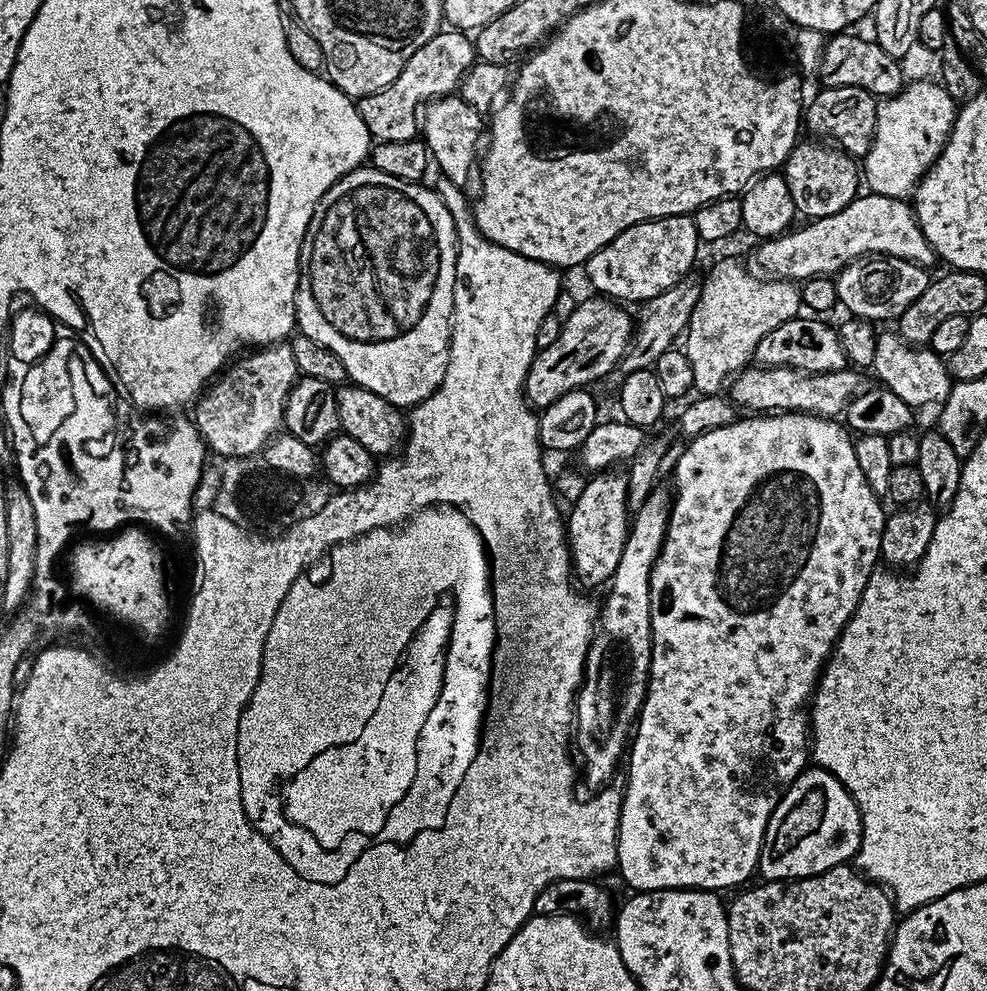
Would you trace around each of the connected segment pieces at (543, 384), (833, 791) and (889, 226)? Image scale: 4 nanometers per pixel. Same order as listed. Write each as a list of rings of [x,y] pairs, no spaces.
[[[595,298],[596,300],[581,299],[576,309],[569,317],[565,318],[560,326],[558,338],[550,342],[550,346],[539,349],[536,357],[533,358],[528,368],[528,377],[524,380],[523,393],[531,407],[536,410],[543,410],[554,403],[556,399],[562,398],[568,391],[583,389],[585,386],[592,386],[595,380],[606,375],[612,367],[616,368],[624,359],[629,345],[634,337],[634,320],[628,317],[627,307],[613,302],[608,298]]]
[[[822,767],[806,768],[772,811],[757,873],[765,883],[817,876],[836,865],[849,863],[860,851],[861,836],[860,808],[848,788]]]
[[[860,194],[842,210],[838,210],[838,214],[818,216],[804,223],[808,224],[802,225],[801,228],[793,227],[775,238],[764,238],[757,243],[760,245],[756,248],[756,264],[761,268],[761,270],[759,269],[761,273],[793,282],[803,282],[814,276],[835,274],[846,267],[851,260],[859,260],[861,256],[869,254],[897,256],[925,266],[931,265],[931,260],[934,260],[932,246],[922,234],[913,205],[904,198]]]

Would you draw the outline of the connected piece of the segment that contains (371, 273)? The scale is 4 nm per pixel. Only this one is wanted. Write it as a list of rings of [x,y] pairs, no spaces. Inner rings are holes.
[[[361,166],[347,172],[316,204],[314,214],[308,223],[304,241],[300,247],[300,281],[296,287],[296,328],[314,342],[328,348],[341,359],[347,372],[347,379],[361,384],[366,390],[374,390],[386,402],[395,404],[401,410],[420,404],[442,382],[448,365],[448,342],[452,323],[452,299],[456,289],[456,222],[453,209],[444,205],[444,199],[431,187],[423,188],[420,182],[394,178],[382,174],[382,170]]]

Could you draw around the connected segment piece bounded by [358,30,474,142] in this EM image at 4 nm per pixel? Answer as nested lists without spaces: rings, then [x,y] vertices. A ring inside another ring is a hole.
[[[441,30],[426,46],[414,50],[406,66],[390,86],[369,96],[359,97],[358,107],[362,122],[377,141],[400,142],[411,140],[418,132],[418,109],[425,102],[457,91],[464,73],[474,63],[474,44],[459,30]]]

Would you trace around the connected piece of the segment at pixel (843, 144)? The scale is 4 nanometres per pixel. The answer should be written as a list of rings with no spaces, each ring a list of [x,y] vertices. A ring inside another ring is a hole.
[[[824,86],[812,100],[812,105],[805,107],[802,120],[813,137],[823,138],[854,158],[862,158],[870,150],[878,122],[878,100],[870,90],[862,86]]]

